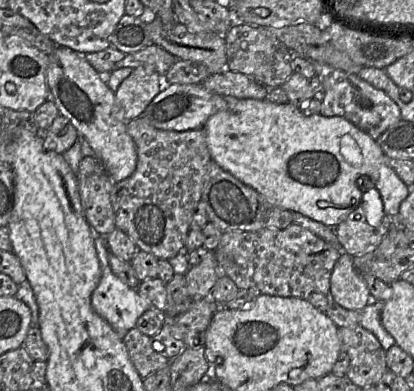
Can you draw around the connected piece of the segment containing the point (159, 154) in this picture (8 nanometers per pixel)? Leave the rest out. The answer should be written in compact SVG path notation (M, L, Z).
M143 117L127 123L127 132L135 142L137 166L128 178L114 182L111 203L115 227L126 233L138 250L148 252L157 259L169 260L186 250L186 239L196 205L201 200L203 184L211 155L203 128L188 131L160 130Z

